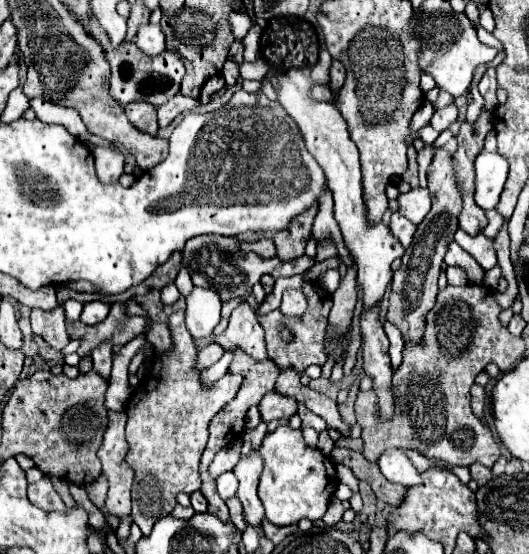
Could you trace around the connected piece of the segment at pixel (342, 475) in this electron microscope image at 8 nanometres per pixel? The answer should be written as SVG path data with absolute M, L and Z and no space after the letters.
M336 466L336 470L338 470L338 480L340 480L342 484L350 486L352 492L356 492L356 490L358 490L358 478L352 474L352 470L346 468L346 466Z

